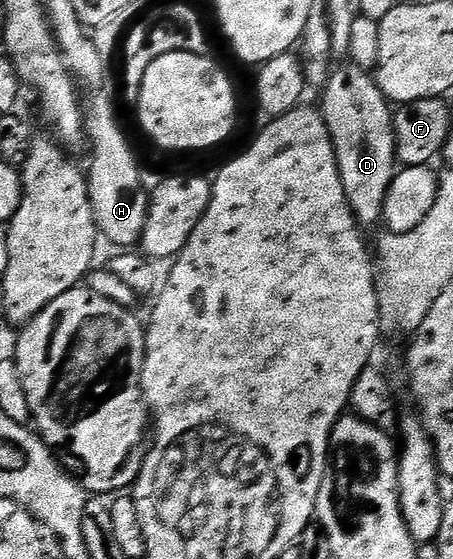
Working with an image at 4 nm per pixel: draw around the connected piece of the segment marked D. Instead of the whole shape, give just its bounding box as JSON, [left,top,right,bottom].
[320,62,398,228]

